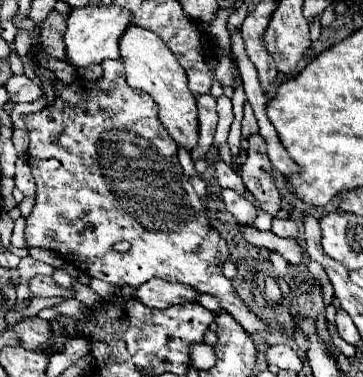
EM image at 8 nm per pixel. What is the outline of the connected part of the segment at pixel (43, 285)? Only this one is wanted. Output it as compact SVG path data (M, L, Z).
M37 275L29 281L29 289L33 291L33 295L37 297L65 297L65 299L73 299L75 297L75 291L73 287L65 289L65 287L59 287L53 277L49 275Z

